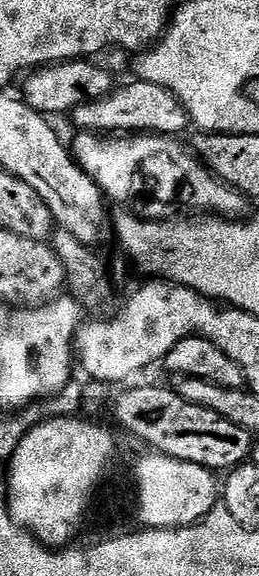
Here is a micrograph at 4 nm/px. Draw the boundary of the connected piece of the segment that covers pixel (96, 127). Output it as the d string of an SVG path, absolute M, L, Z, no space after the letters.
M131 81L131 85L119 84L108 95L95 101L85 101L71 109L68 117L74 120L75 130L95 135L178 135L174 133L191 128L188 111L172 91L156 83Z

